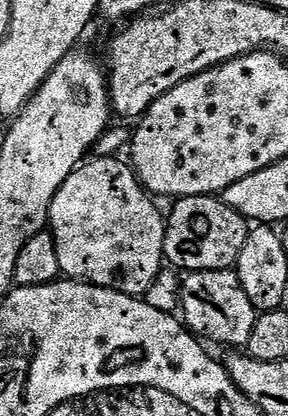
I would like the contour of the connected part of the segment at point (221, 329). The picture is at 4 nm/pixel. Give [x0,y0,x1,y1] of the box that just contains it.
[180,268,258,350]

